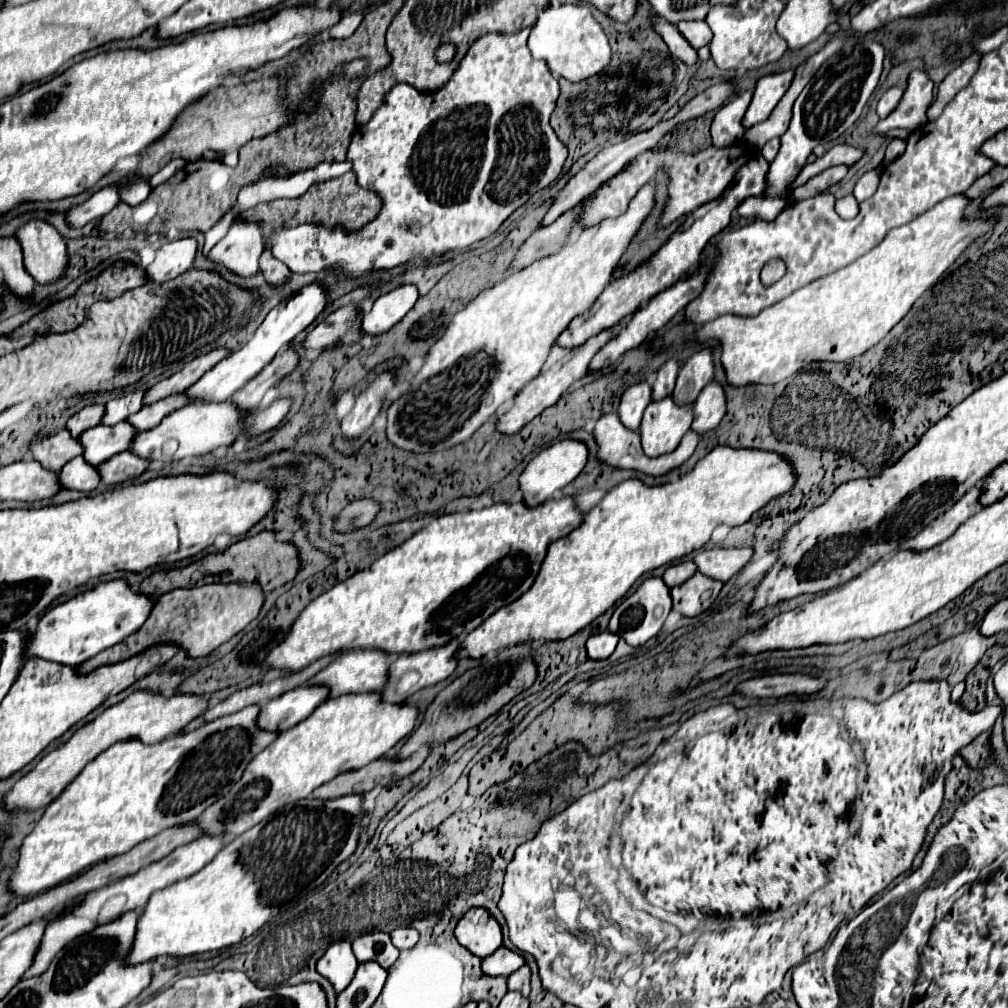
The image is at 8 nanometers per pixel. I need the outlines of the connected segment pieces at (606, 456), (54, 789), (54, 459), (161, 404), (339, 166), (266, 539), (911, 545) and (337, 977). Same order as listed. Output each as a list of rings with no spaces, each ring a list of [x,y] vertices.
[[[616,411],[612,413],[606,413],[598,419],[596,423],[596,429],[594,429],[594,435],[596,435],[596,441],[598,441],[598,459],[612,465],[612,467],[620,467],[620,469],[636,469],[636,471],[642,471],[642,473],[650,473],[650,475],[664,475],[666,471],[682,465],[696,449],[698,445],[698,433],[694,433],[692,429],[682,437],[680,445],[672,451],[672,453],[666,453],[666,455],[658,455],[658,457],[646,457],[642,453],[642,445],[640,445],[640,437],[638,437],[638,431],[630,431],[622,425],[620,417]]]
[[[138,689],[134,693],[130,693],[124,701],[104,709],[96,719],[92,719],[90,723],[86,723],[84,727],[80,727],[68,743],[64,743],[62,747],[50,751],[48,755],[44,755],[38,765],[24,775],[6,795],[6,809],[14,809],[14,807],[24,807],[24,809],[38,809],[44,807],[48,803],[52,803],[66,785],[70,785],[70,781],[74,781],[74,777],[104,749],[108,749],[110,745],[114,745],[114,741],[122,741],[122,739],[130,739],[130,737],[138,737],[144,743],[158,743],[164,737],[172,737],[174,733],[178,735],[190,721],[194,721],[196,717],[200,717],[210,705],[210,695],[194,695],[194,693],[174,693],[170,697],[164,697],[162,693],[154,693],[150,689]]]
[[[62,429],[56,435],[36,435],[30,443],[30,453],[36,461],[42,463],[44,469],[58,473],[66,461],[82,455],[82,445],[70,437],[66,429]]]
[[[176,393],[176,395],[170,395],[170,397],[154,403],[154,405],[142,407],[138,413],[130,415],[128,419],[130,419],[130,425],[134,425],[138,431],[148,431],[148,429],[156,427],[162,421],[162,417],[166,417],[174,409],[180,409],[188,403],[190,403],[190,399],[184,393]]]
[[[342,161],[342,163],[318,163],[318,167],[308,169],[308,171],[300,171],[298,175],[290,175],[290,177],[282,177],[282,179],[280,179],[280,177],[270,177],[270,179],[264,179],[264,181],[256,181],[256,183],[252,183],[252,185],[248,185],[248,187],[242,187],[240,193],[238,193],[236,205],[232,205],[232,209],[228,209],[228,213],[224,213],[222,219],[220,219],[210,231],[206,231],[204,253],[208,253],[208,251],[228,233],[232,221],[234,221],[240,213],[244,213],[244,211],[248,211],[248,209],[254,209],[254,207],[260,205],[260,203],[270,203],[270,201],[276,201],[276,199],[296,199],[296,197],[300,197],[302,193],[306,193],[312,183],[318,183],[318,181],[324,181],[324,179],[334,179],[334,177],[338,177],[338,175],[348,173],[350,169],[352,169],[352,163],[350,163],[350,161]]]
[[[262,531],[254,537],[242,539],[228,547],[222,553],[210,553],[204,559],[182,567],[182,569],[168,569],[166,573],[156,571],[150,577],[146,577],[140,585],[140,591],[152,597],[160,597],[162,593],[168,593],[178,587],[198,587],[204,583],[232,583],[232,581],[242,581],[242,583],[252,583],[258,581],[266,593],[272,589],[292,581],[298,571],[302,569],[302,559],[300,551],[292,541],[280,541],[276,539],[276,531]]]
[[[974,487],[970,493],[966,493],[966,497],[962,497],[962,501],[958,501],[952,509],[948,509],[942,517],[938,517],[936,521],[932,521],[926,529],[922,529],[922,533],[918,533],[912,539],[906,539],[900,549],[916,549],[916,551],[924,551],[930,549],[942,541],[946,541],[948,537],[954,535],[954,531],[976,513],[976,505],[980,503],[980,495],[982,489]]]
[[[348,939],[334,941],[326,949],[326,953],[318,959],[318,965],[316,965],[318,973],[332,981],[336,993],[348,987],[348,983],[354,977],[356,967],[358,967],[358,961],[352,953],[352,943]]]

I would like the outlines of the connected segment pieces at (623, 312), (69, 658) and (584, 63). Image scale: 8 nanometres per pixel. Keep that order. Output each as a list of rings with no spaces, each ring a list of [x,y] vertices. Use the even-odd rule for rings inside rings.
[[[756,153],[756,157],[750,159],[744,165],[744,169],[738,169],[738,173],[734,175],[734,181],[730,181],[728,189],[724,189],[722,195],[716,197],[714,201],[708,201],[708,203],[700,205],[696,211],[692,211],[688,215],[686,223],[682,223],[676,229],[676,233],[650,259],[646,259],[642,265],[638,265],[634,271],[622,275],[620,279],[610,281],[610,285],[606,285],[604,293],[600,293],[600,297],[594,301],[594,305],[586,313],[574,317],[574,321],[566,327],[566,331],[562,331],[562,335],[558,337],[558,343],[562,347],[582,345],[586,339],[598,335],[602,329],[608,329],[608,327],[616,325],[618,321],[622,321],[624,317],[632,315],[640,305],[648,303],[656,293],[672,287],[686,271],[690,271],[692,267],[698,265],[700,255],[706,247],[706,241],[710,241],[710,237],[720,233],[730,223],[730,213],[746,197],[762,195],[762,191],[766,187],[766,171],[768,171],[768,161],[762,157],[762,153]]]
[[[112,579],[100,583],[98,587],[84,591],[48,611],[38,621],[38,627],[28,641],[26,657],[42,657],[62,665],[78,667],[100,651],[136,633],[144,625],[152,607],[154,601],[150,601],[150,597],[142,597],[142,593],[132,589],[126,579]]]
[[[548,5],[536,17],[528,37],[528,49],[536,59],[544,59],[552,71],[570,81],[580,81],[590,75],[602,73],[610,61],[610,45],[602,27],[592,17],[588,5]]]

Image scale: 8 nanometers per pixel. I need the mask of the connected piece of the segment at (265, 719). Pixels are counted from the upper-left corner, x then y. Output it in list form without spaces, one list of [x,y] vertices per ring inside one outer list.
[[[302,685],[262,705],[258,725],[268,731],[286,731],[312,715],[330,697],[328,685]]]

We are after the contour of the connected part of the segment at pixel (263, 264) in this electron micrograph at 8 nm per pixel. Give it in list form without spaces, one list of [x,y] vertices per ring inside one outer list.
[[[266,249],[260,257],[260,269],[264,271],[264,277],[272,285],[284,285],[288,281],[288,275],[284,271],[284,265],[272,257],[270,249]]]

